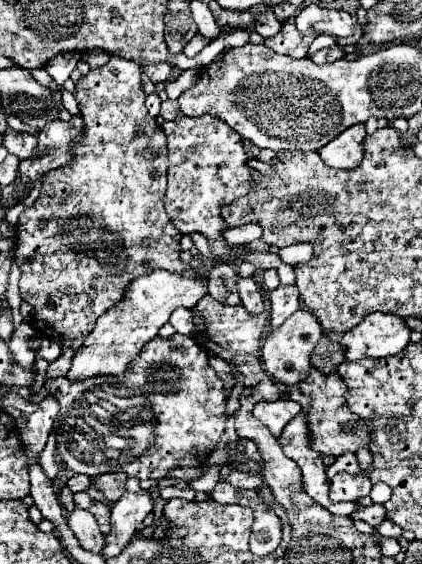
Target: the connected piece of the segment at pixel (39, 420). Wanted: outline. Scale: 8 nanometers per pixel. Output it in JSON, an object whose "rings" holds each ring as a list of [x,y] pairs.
{"rings":[[[44,398],[40,404],[38,404],[38,410],[30,416],[26,416],[26,426],[22,428],[20,436],[22,436],[22,442],[24,442],[24,448],[26,448],[26,456],[28,456],[28,462],[34,462],[38,464],[40,460],[40,454],[48,442],[48,436],[52,432],[52,422],[58,414],[58,404],[56,400],[52,398]]]}

